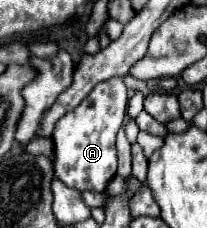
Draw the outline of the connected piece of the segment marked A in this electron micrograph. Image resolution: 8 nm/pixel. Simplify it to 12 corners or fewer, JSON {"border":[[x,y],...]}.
{"border":[[100,82],[54,126],[54,174],[104,192],[128,90]]}

